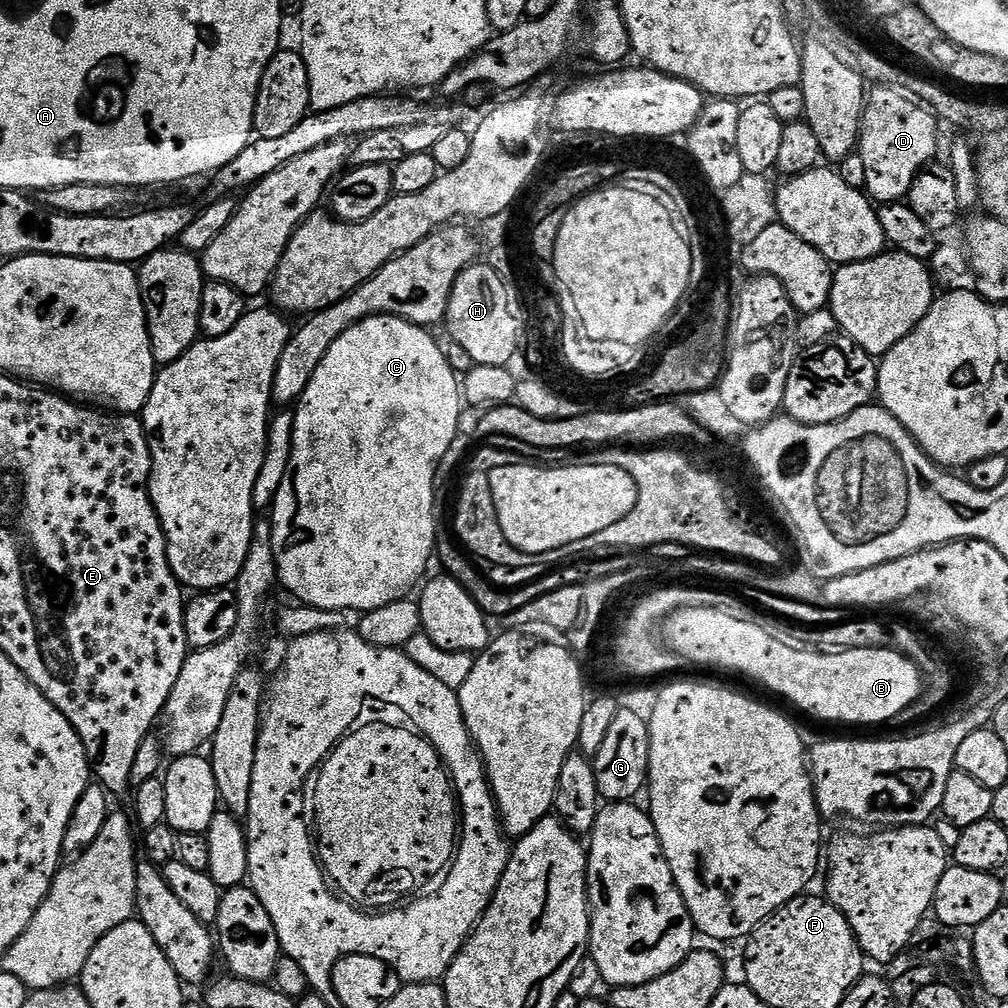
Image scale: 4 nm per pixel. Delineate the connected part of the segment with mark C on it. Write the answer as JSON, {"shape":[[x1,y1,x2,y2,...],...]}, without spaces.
{"shape":[[371,316,362,322,358,322,354,326,347,328,338,338,338,342,334,342,334,346,330,346,330,350,326,350,326,358,322,358,322,362,318,366,318,370,314,370,314,378,310,378,310,386,306,386,306,390,300,396,294,405,296,417,294,418,294,434,292,435,292,453,290,454,290,466,286,466,286,478,282,478,282,486,278,486,278,494,276,501,272,503,270,509,270,519,272,521,272,540,274,562,276,563,276,579,279,587,284,587,292,596,297,596,301,605,308,605,324,611,342,611,345,613,356,612,355,614,363,614,365,612,373,612,382,606,390,606,390,602,398,602,405,599,409,595,408,592,412,587,415,589,421,583,420,575,428,568,428,563,433,563,434,553,436,551,436,534,438,531,438,523,436,524,436,471,440,468,440,463,444,460,444,455,452,448,452,443,456,440,456,431,460,428,460,404,462,405,462,384,458,379,458,374,450,366,450,362,446,362,446,358,442,358,442,350,440,349,437,337,431,336,427,327,411,324,397,316]]}

